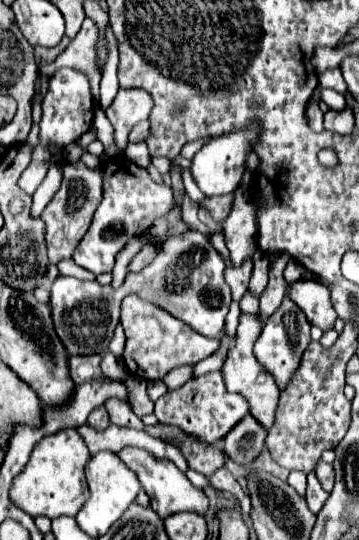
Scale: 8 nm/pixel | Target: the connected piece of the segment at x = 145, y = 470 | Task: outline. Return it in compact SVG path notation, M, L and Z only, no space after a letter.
M123 448L117 452L117 456L131 468L137 472L139 482L143 486L143 490L149 494L151 498L151 508L161 516L167 518L171 514L177 512L197 512L197 514L205 514L209 510L209 498L205 496L203 490L195 488L187 476L167 458L155 458L151 452L141 450L141 448Z

